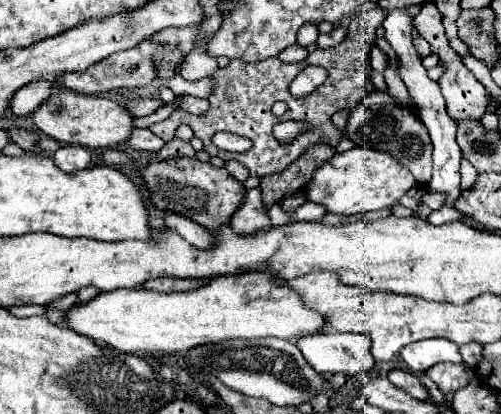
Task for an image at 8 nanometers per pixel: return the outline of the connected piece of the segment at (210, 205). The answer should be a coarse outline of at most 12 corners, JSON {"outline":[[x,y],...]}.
{"outline":[[197,158],[139,168],[151,204],[207,230],[229,224],[245,188]]}

